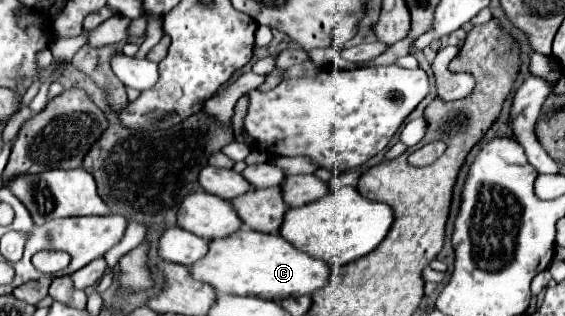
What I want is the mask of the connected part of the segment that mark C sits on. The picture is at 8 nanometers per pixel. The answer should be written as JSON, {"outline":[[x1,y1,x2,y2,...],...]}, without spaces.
{"outline":[[243,228,227,238,211,240,207,256,191,266,191,274,201,282,211,284,217,294,283,300,321,290,329,280,329,266,321,260,313,260,313,256,303,250,297,250,279,234,275,236]]}

